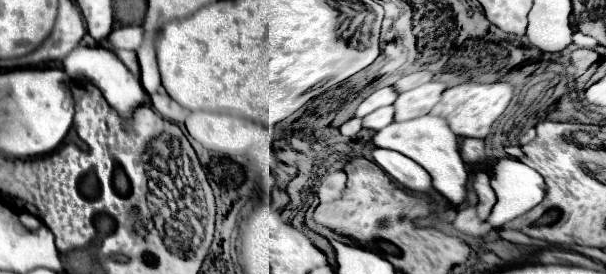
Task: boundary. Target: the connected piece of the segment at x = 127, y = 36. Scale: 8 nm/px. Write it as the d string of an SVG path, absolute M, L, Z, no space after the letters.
M125 26L119 30L113 30L109 34L109 40L115 48L123 48L137 51L140 45L140 40L143 40L143 32L141 26Z

